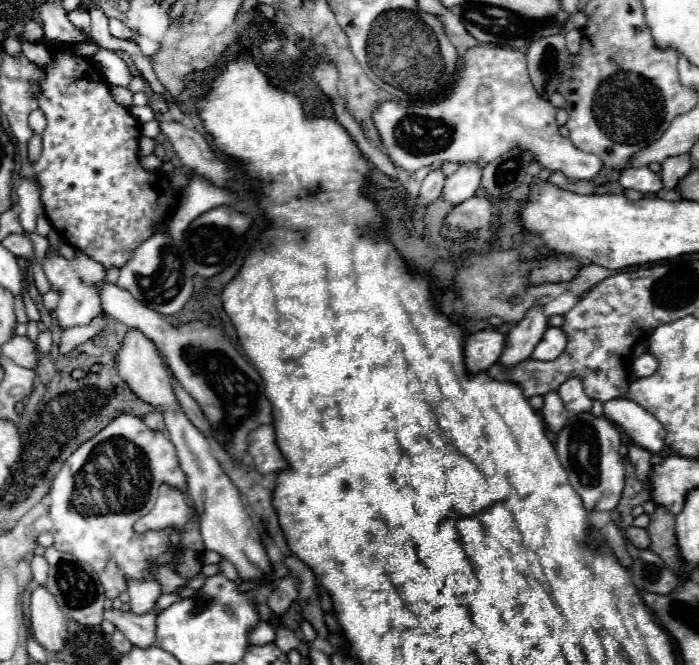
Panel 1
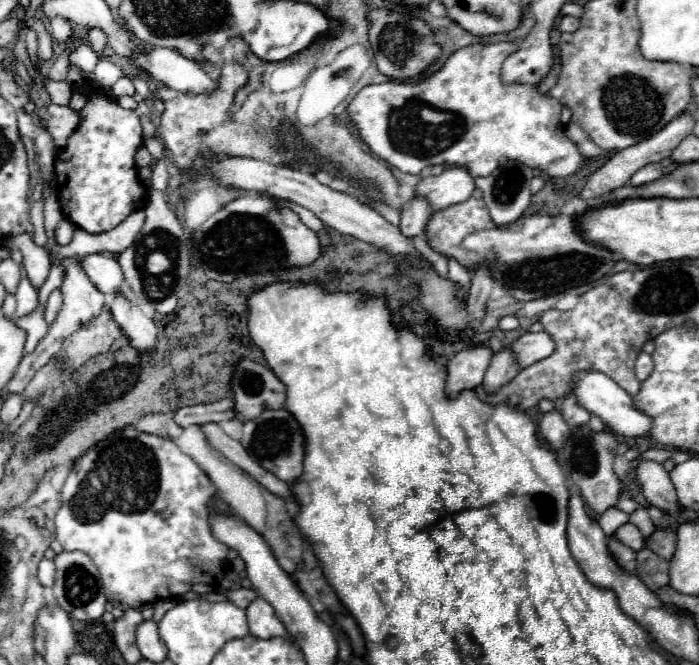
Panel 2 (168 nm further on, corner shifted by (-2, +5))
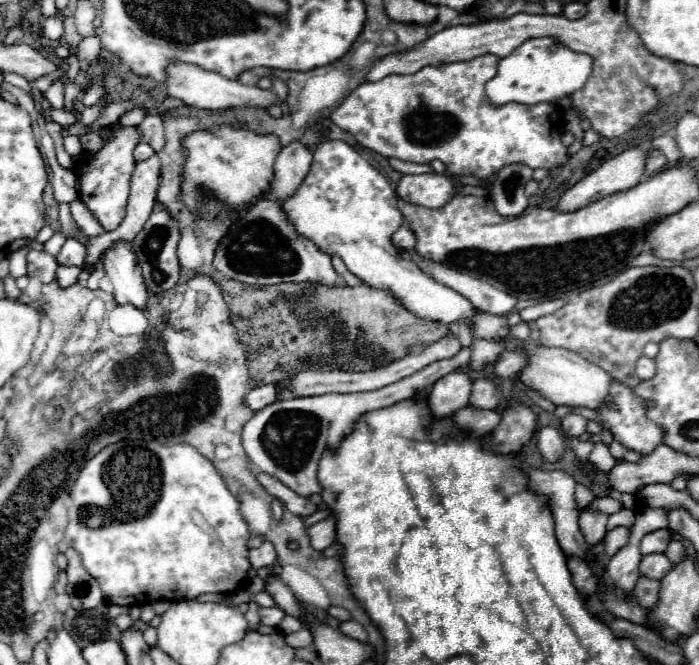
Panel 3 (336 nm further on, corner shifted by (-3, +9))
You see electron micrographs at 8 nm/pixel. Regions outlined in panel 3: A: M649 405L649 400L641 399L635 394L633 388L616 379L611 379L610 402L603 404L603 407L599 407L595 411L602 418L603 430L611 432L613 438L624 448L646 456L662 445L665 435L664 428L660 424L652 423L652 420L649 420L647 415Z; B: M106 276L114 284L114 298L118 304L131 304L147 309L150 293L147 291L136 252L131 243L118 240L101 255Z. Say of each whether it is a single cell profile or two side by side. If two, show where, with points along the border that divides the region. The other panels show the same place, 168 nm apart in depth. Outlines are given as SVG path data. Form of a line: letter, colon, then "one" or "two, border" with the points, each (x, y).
A: one
B: one

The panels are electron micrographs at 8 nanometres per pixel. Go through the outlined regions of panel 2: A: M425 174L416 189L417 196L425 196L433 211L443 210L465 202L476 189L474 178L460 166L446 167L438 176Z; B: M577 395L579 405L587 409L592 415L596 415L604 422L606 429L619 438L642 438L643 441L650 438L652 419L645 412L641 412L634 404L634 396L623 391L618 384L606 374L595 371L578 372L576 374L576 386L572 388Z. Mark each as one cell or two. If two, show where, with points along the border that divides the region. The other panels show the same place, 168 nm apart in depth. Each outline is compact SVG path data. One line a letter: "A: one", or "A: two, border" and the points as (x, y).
A: one
B: one

